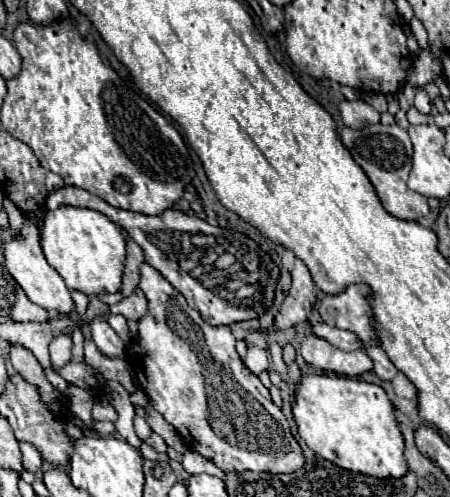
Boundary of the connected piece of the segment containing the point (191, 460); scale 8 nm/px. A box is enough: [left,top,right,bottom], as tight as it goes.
[182,450,225,480]

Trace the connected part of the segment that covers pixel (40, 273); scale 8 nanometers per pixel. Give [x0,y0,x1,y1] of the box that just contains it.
[5,215,75,313]

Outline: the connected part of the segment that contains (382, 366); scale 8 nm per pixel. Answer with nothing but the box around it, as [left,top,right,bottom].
[367,345,397,381]

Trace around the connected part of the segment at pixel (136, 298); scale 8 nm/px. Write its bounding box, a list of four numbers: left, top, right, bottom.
[111,289,147,321]

